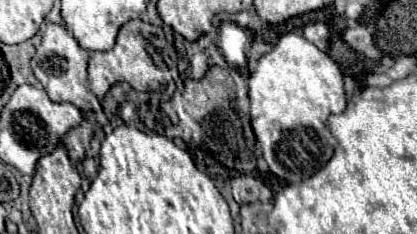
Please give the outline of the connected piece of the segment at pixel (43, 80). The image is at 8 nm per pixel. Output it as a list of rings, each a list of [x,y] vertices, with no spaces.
[[[46,24],[42,42],[32,58],[32,72],[38,78],[38,82],[44,86],[52,102],[70,102],[78,106],[82,112],[88,112],[90,110],[90,102],[88,102],[90,88],[88,88],[88,72],[86,72],[88,58],[90,52],[82,50],[80,44],[64,26]]]

